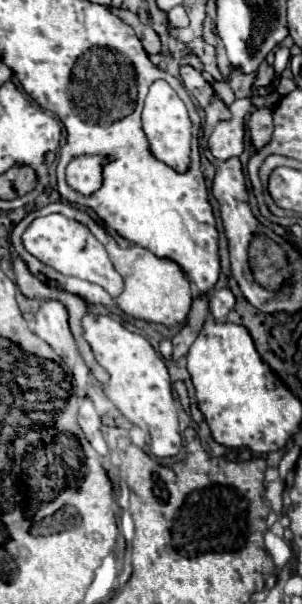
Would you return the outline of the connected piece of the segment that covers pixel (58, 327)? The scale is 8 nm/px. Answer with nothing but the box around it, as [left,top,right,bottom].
[34,300,88,396]

